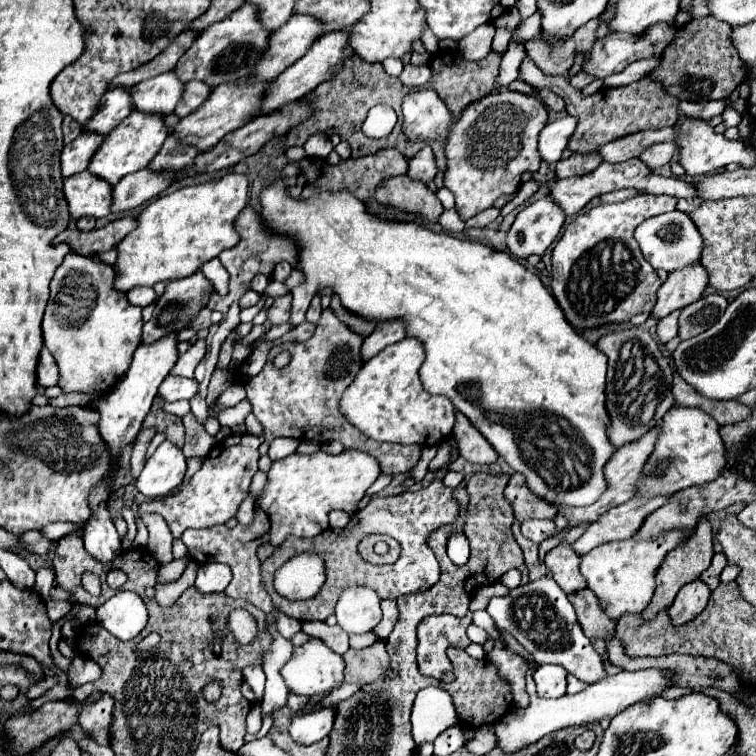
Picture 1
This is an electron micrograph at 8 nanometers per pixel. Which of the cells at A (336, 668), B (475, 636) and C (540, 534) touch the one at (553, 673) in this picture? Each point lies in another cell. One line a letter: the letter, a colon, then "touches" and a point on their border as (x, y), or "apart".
A: apart
B: apart
C: apart

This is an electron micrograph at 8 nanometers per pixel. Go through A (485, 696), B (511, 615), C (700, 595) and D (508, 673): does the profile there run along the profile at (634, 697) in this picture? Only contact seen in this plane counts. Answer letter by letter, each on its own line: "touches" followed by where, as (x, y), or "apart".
A: touches (501, 717)
B: touches (598, 680)
C: apart
D: touches (525, 683)

